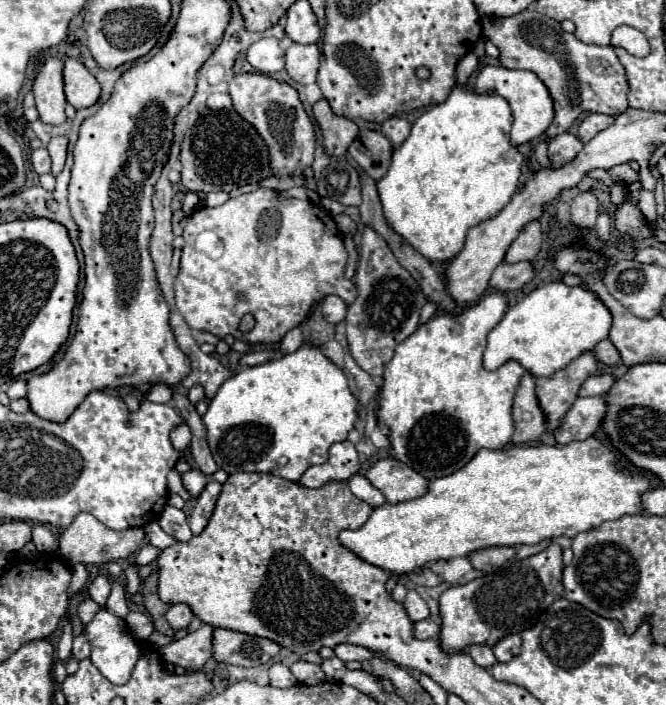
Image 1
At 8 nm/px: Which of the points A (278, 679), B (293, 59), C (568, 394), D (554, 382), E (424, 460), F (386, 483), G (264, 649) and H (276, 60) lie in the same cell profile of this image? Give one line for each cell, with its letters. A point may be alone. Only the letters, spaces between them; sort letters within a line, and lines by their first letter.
A
B
C D
E
F
G
H

